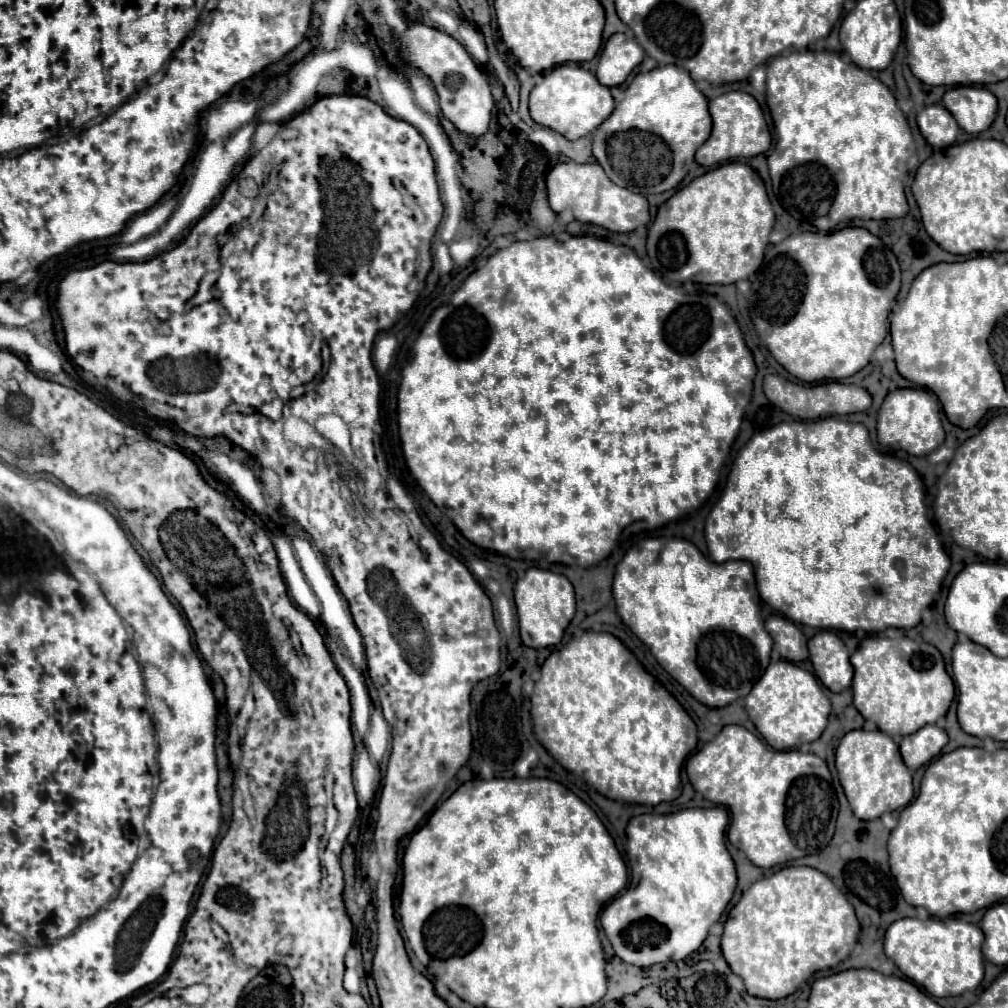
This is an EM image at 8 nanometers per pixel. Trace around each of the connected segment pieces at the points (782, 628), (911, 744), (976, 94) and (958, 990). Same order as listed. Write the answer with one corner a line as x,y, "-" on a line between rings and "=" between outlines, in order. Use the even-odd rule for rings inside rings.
771,615
765,627
773,637
775,649
781,653
783,659
795,663
795,661
805,661
809,657
807,639
793,621
785,619
783,615
=
925,725
919,731
903,737
901,755
905,765
917,771
921,765
935,759
945,745
947,745
947,733
937,725
=
961,85
949,89
943,95
943,103
951,111
951,115
955,115
959,127
965,129
967,133
985,131
993,123
997,111
997,99
985,87
=
905,917
889,925
885,933
885,955
899,967
899,971
911,979
915,985
923,987
929,995
933,997
951,997
951,995
961,995
963,991
973,991
979,987
983,979
983,931
973,925
965,923
955,917
945,917
945,919
913,919

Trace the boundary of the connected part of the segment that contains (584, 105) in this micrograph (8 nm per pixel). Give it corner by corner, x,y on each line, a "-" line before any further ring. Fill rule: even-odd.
559,65
549,75
545,75
543,83
533,87
529,97
531,119
543,127
549,127
561,133
565,139
579,139
587,133
595,131
607,115
611,115
615,101
607,87
603,87
593,73
579,65

